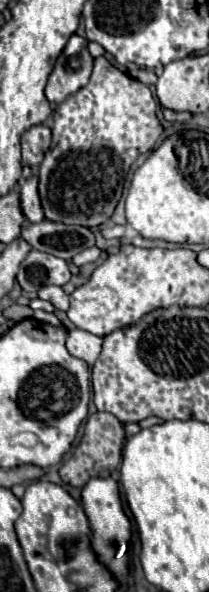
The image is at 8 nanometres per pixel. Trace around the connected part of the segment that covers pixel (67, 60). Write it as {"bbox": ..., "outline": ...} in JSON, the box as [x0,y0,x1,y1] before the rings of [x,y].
{"bbox":[46,33,94,105],"outline":[[[74,33],[66,43],[64,51],[60,53],[52,75],[48,77],[48,85],[46,85],[48,101],[58,105],[68,95],[82,89],[90,79],[92,63],[94,59],[88,51],[86,37],[80,37]]]}

